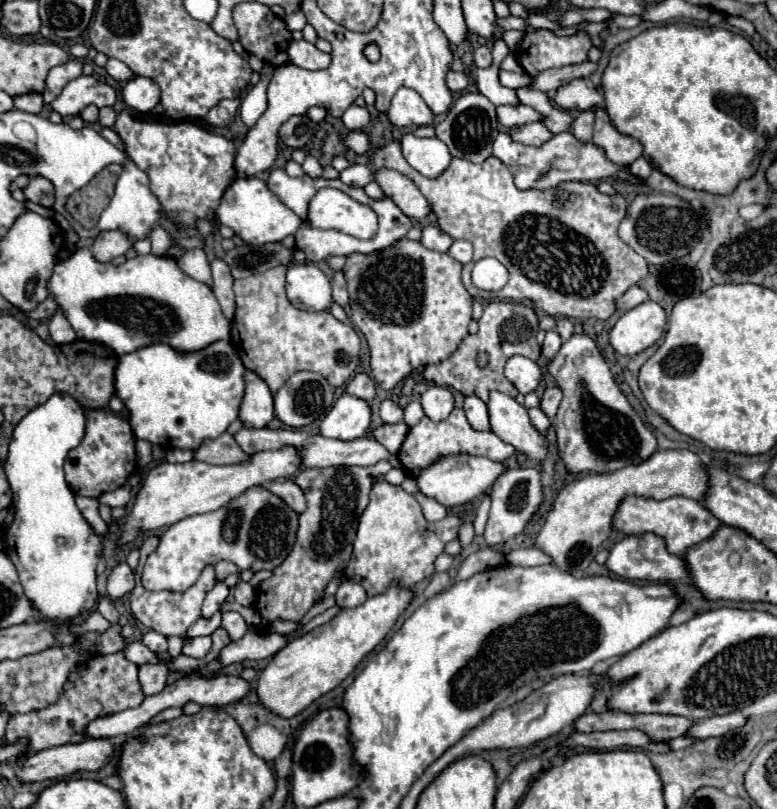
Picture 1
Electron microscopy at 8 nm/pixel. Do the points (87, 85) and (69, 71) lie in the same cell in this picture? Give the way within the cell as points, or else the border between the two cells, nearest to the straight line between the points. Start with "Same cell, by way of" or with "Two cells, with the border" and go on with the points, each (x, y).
Two cells, with the border (49, 107), (62, 93), (64, 86), (68, 82), (83, 75)

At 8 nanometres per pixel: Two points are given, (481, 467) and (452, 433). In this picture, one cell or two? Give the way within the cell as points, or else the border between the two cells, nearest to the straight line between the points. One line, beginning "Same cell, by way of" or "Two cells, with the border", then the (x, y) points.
Two cells, with the border (417, 476), (422, 468), (426, 468), (426, 466), (435, 462), (441, 455), (446, 454), (465, 452), (474, 456), (483, 456), (490, 460), (502, 462)

